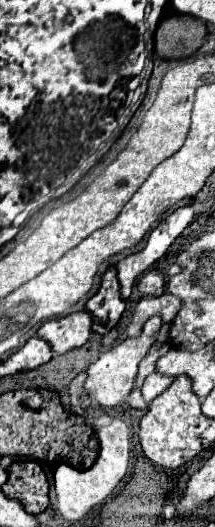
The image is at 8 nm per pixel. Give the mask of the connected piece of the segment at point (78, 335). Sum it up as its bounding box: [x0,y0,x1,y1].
[38,310,92,354]

